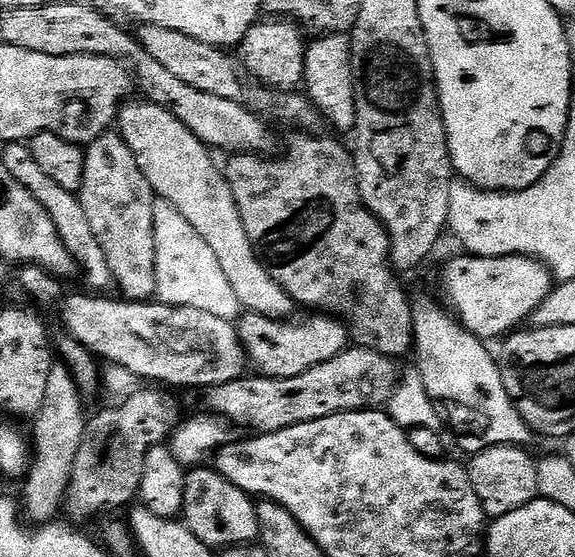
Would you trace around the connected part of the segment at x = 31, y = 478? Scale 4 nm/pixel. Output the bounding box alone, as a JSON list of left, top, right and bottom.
[22,363,86,526]

